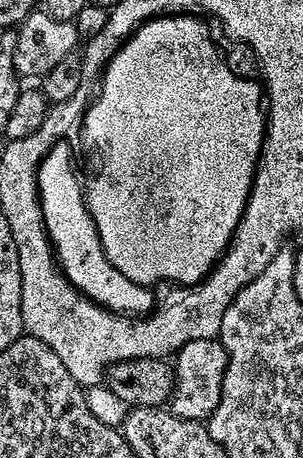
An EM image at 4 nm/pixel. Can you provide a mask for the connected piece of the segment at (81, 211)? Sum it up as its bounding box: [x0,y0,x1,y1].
[39,140,155,316]

